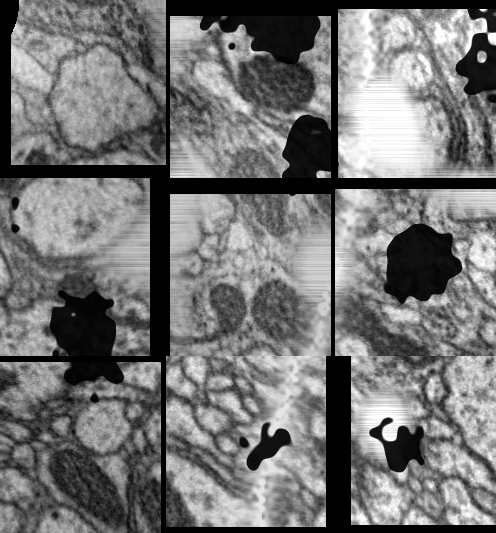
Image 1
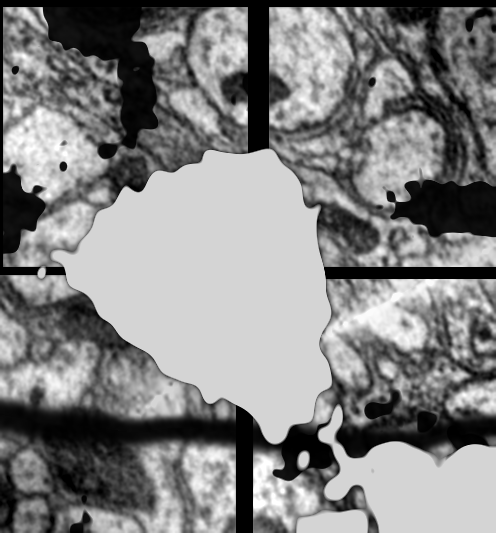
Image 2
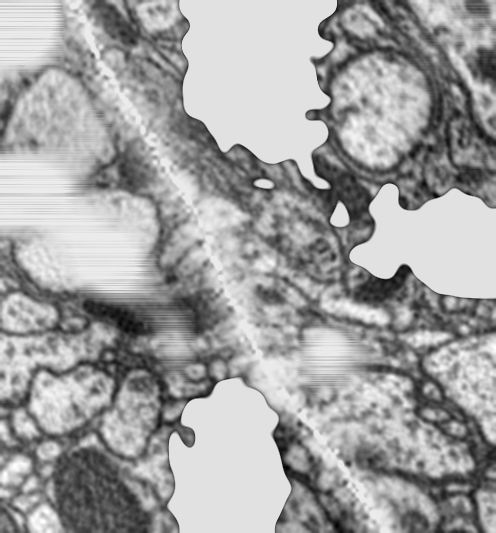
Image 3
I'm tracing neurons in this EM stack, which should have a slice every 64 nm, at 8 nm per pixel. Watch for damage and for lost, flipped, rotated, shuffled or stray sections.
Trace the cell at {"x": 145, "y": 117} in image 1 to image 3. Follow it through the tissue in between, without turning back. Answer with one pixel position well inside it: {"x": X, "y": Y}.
{"x": 51, "y": 137}

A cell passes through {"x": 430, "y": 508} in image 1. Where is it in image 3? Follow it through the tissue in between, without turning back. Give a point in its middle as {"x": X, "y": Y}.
{"x": 463, "y": 504}

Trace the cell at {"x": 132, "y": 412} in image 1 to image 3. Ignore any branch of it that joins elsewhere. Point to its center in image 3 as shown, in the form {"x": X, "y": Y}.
{"x": 174, "y": 410}

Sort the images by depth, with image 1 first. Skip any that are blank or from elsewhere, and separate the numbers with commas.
1, 2, 3

